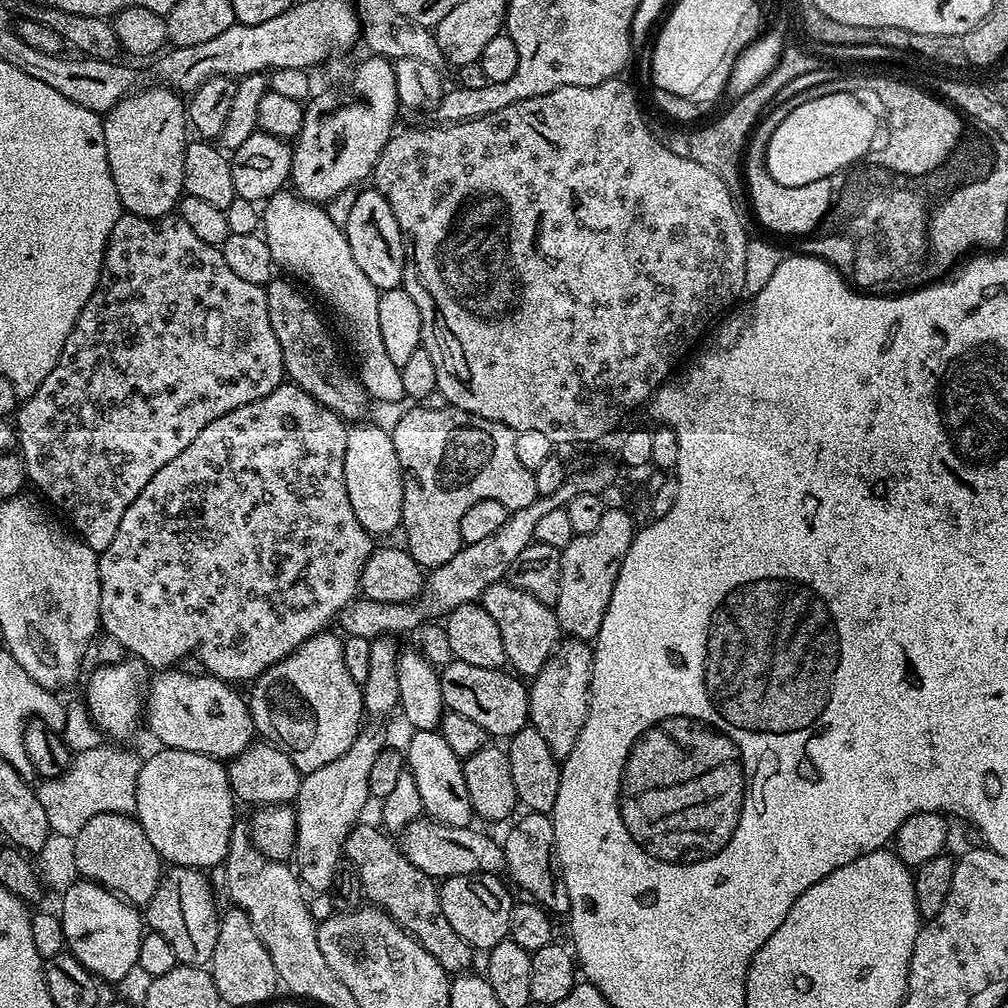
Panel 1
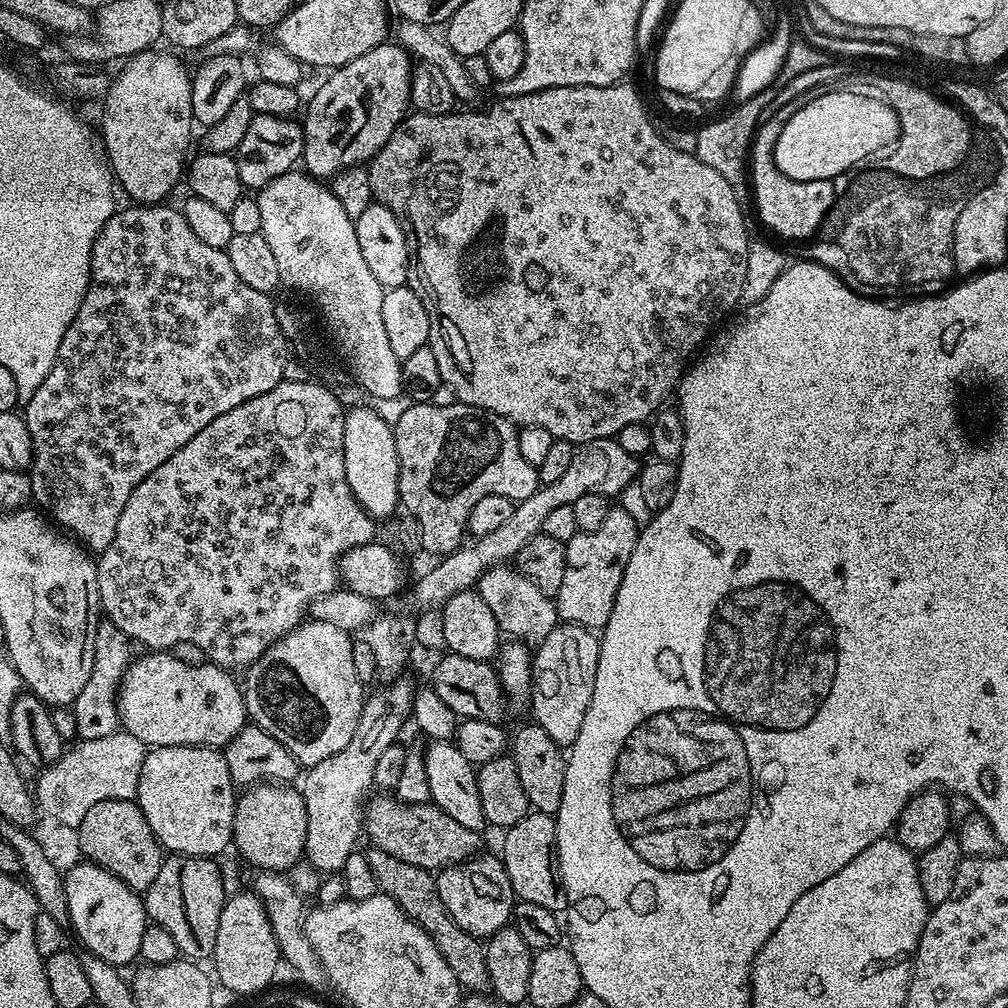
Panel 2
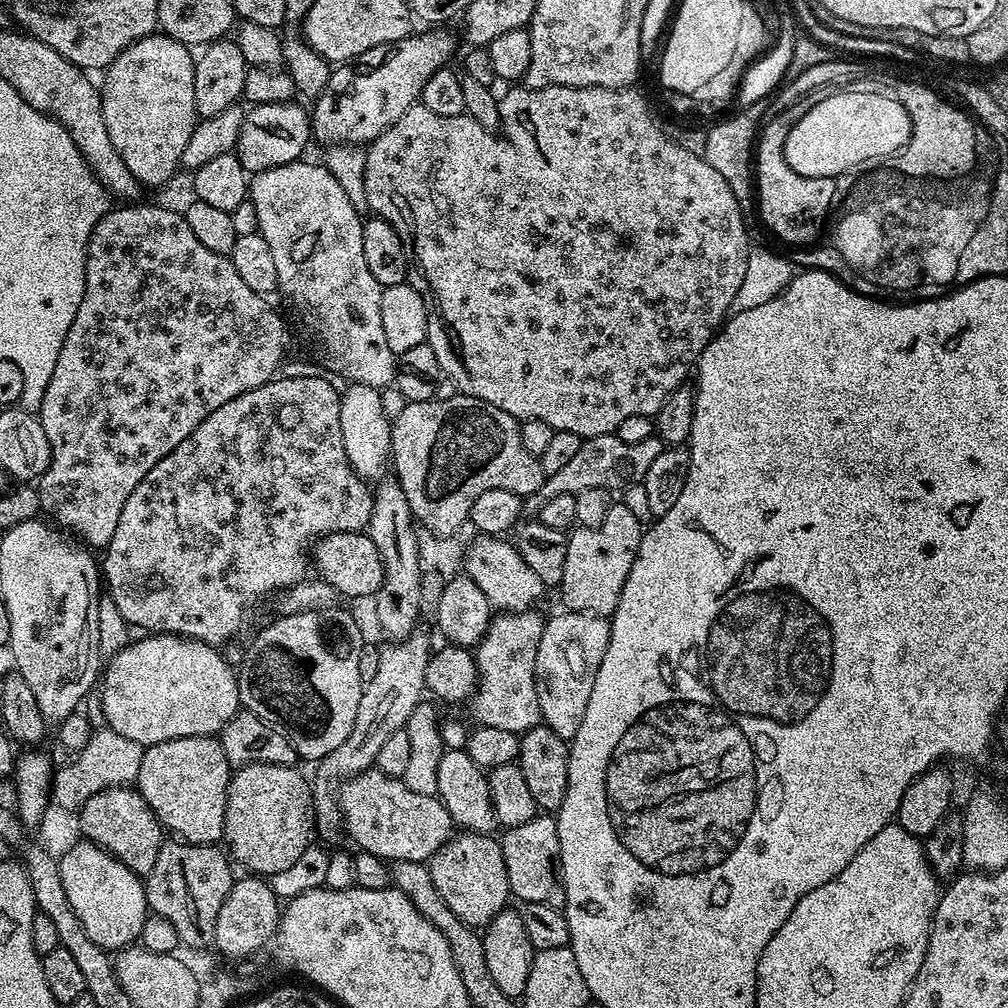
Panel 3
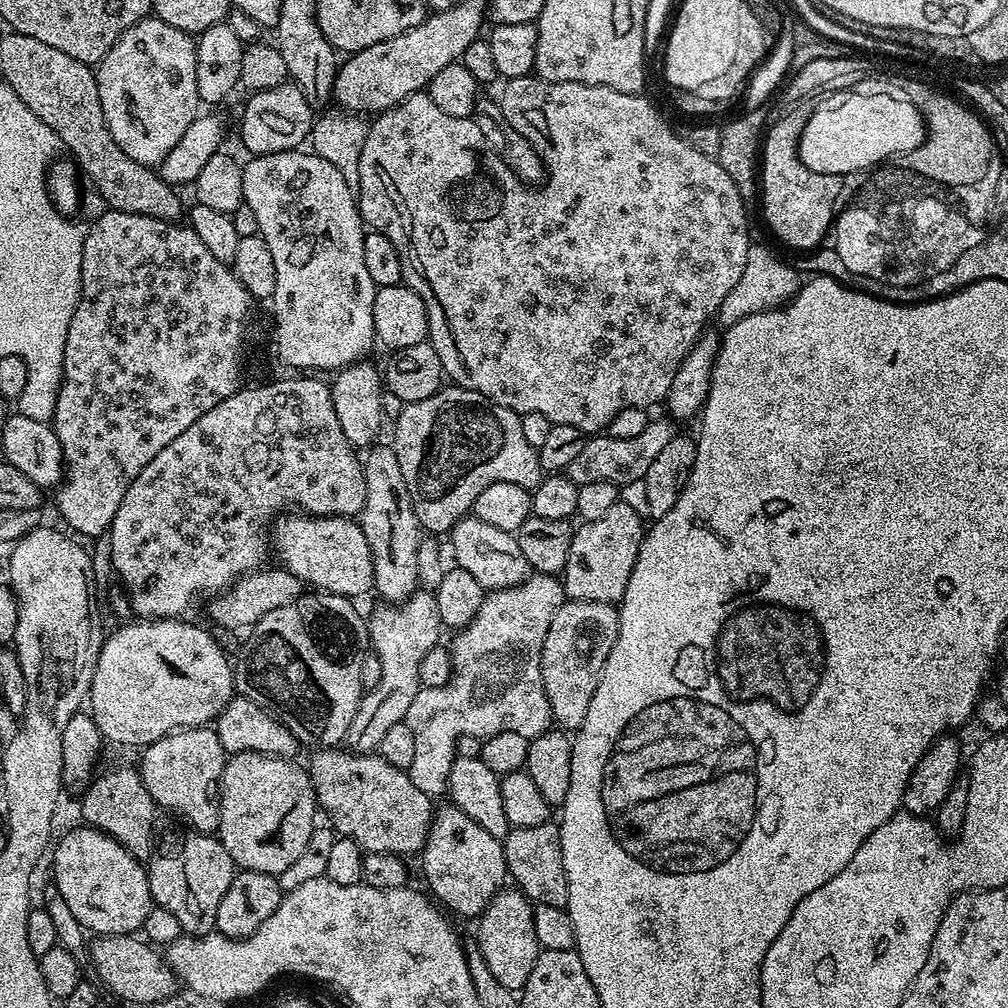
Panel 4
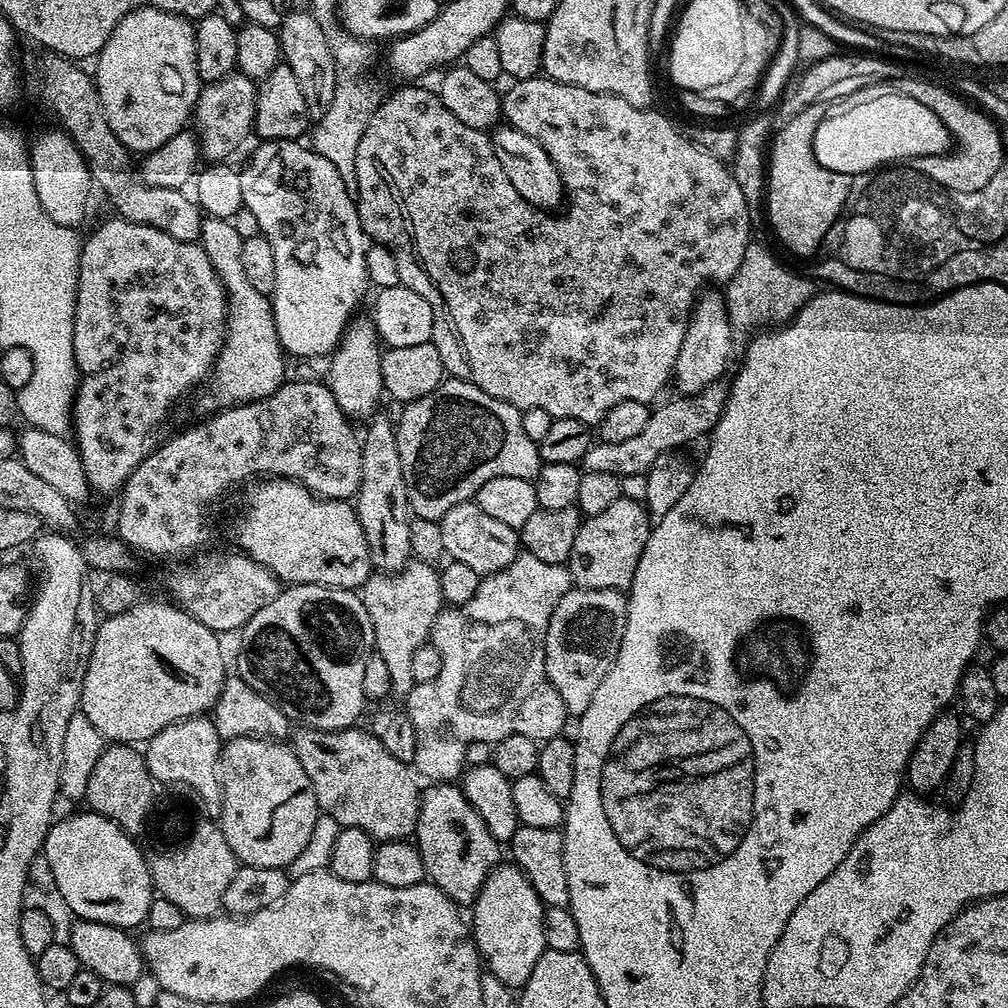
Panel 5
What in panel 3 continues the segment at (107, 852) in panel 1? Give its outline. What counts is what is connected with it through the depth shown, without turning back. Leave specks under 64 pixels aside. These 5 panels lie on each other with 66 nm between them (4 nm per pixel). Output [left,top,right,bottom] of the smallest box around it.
[78,786,162,878]

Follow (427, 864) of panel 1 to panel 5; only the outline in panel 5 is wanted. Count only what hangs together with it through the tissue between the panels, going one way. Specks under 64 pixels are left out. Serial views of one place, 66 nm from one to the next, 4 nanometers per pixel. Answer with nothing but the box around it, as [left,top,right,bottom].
[292,726,420,841]

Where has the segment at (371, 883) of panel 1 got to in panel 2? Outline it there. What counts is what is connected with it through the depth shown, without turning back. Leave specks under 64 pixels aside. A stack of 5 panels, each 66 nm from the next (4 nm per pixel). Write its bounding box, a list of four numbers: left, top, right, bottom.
[366,846,490,994]

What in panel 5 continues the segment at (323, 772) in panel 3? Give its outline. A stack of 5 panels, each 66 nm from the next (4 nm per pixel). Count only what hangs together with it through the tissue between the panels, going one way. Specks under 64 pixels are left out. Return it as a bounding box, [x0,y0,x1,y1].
[362,558,446,694]

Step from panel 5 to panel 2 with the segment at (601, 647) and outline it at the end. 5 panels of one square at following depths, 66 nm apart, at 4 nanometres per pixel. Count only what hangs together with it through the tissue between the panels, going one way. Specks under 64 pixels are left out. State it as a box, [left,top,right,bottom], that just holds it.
[530,622,600,746]

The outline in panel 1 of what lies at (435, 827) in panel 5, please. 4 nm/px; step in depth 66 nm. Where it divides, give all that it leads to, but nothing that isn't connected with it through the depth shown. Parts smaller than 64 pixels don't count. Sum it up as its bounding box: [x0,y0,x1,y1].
[439,872,514,950]

